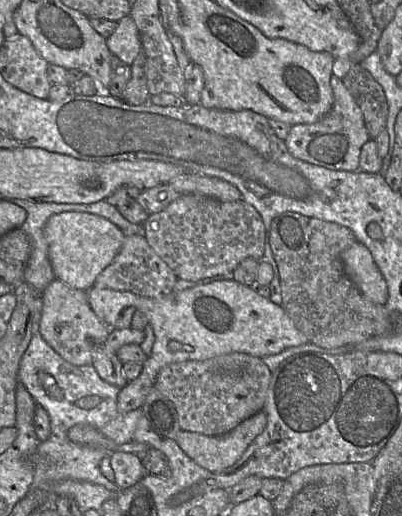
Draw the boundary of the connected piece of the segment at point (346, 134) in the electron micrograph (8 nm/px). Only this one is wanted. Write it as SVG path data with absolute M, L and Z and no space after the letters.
M331 76L334 102L330 111L312 124L296 124L284 140L289 153L296 159L331 170L355 172L359 168L362 146L370 140L362 111L345 88L341 79Z

